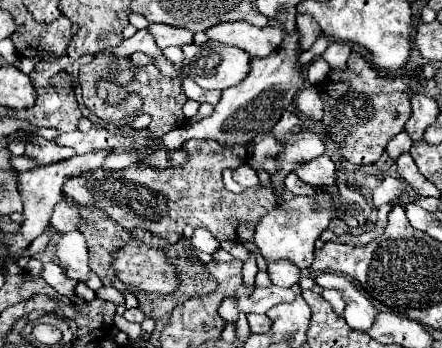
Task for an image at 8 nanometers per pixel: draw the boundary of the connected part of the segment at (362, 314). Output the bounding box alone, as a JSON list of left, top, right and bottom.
[315,273,379,331]

